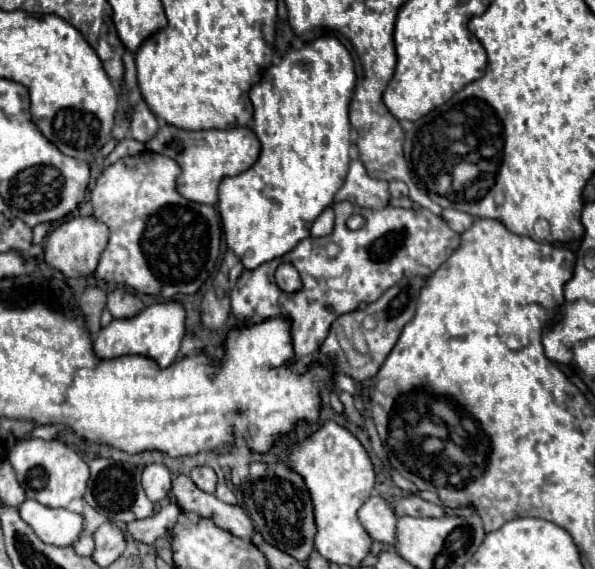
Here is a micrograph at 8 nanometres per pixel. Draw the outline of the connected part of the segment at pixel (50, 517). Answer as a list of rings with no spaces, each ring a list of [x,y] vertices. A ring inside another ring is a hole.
[[[25,499],[19,505],[19,515],[27,525],[31,525],[43,543],[57,547],[67,547],[77,541],[83,529],[81,515],[67,509],[49,509],[39,505],[35,499]]]

